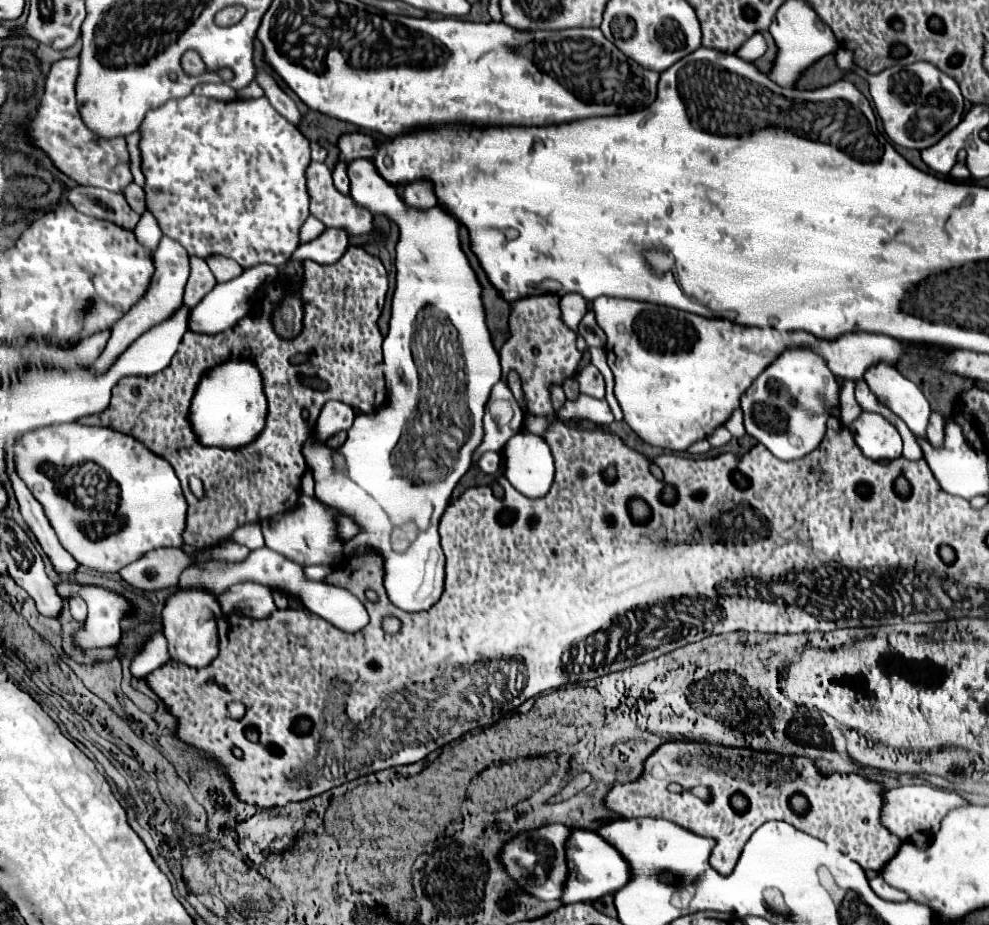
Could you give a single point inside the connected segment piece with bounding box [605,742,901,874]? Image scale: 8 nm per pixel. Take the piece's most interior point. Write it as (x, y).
(843, 811)

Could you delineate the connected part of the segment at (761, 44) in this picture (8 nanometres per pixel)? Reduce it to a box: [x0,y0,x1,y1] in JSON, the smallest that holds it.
[737,34,767,62]

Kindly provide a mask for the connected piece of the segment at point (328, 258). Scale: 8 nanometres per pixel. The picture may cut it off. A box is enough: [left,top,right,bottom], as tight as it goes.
[291,228,349,264]

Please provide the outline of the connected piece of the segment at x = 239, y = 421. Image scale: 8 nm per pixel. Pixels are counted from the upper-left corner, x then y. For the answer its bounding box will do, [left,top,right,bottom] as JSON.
[191,360,267,448]

